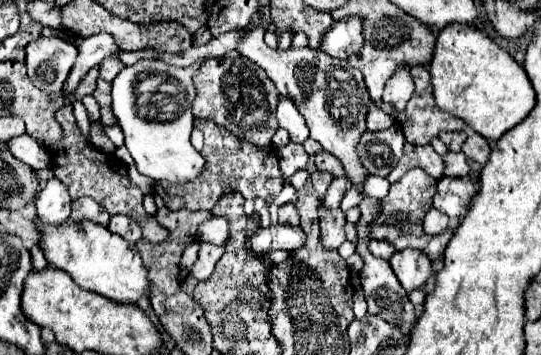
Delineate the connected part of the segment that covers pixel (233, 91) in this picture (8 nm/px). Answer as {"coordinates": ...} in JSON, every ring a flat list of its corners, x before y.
{"coordinates":[[221,56,205,60,199,72,193,76,197,98,193,100,193,116,213,120,217,126,229,130,241,140,255,144,259,150,271,148,271,138,277,132,279,124,275,110,279,104,279,92,267,76,267,72,255,66,249,58]]}

